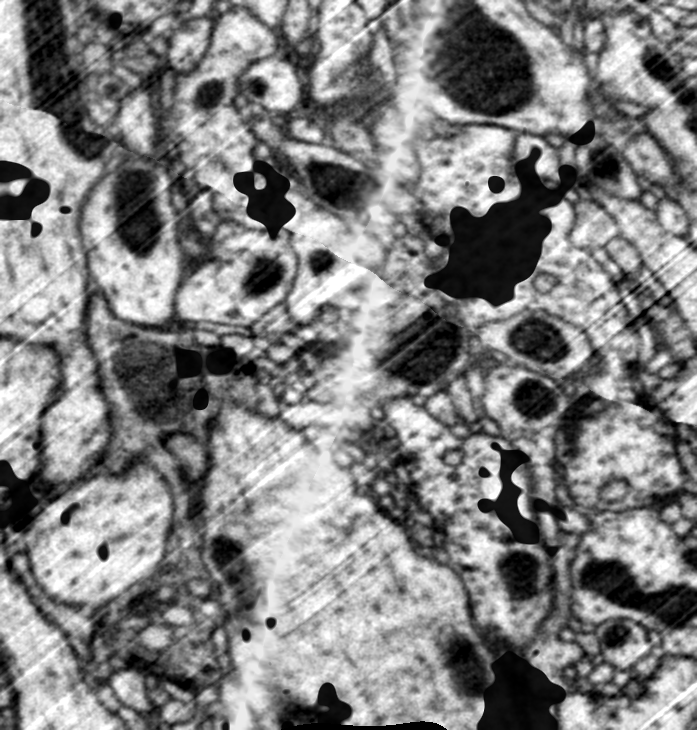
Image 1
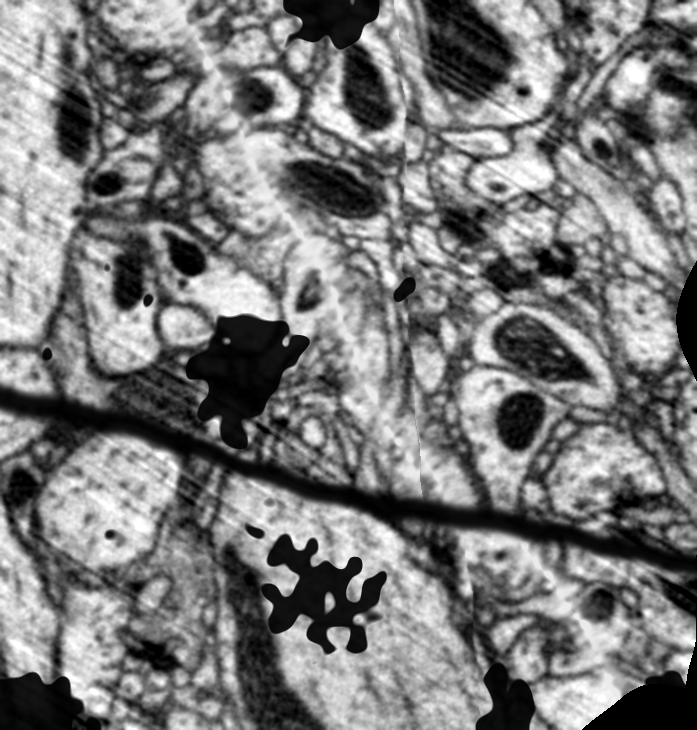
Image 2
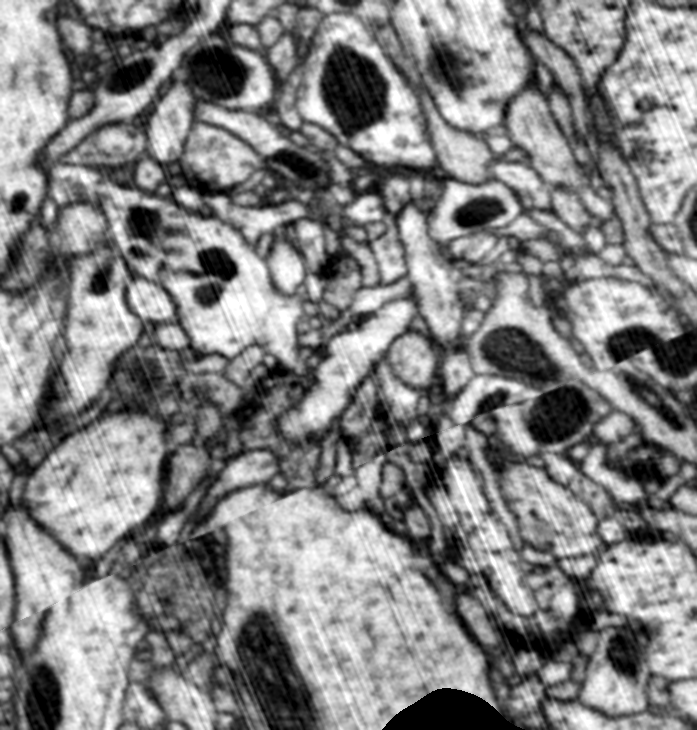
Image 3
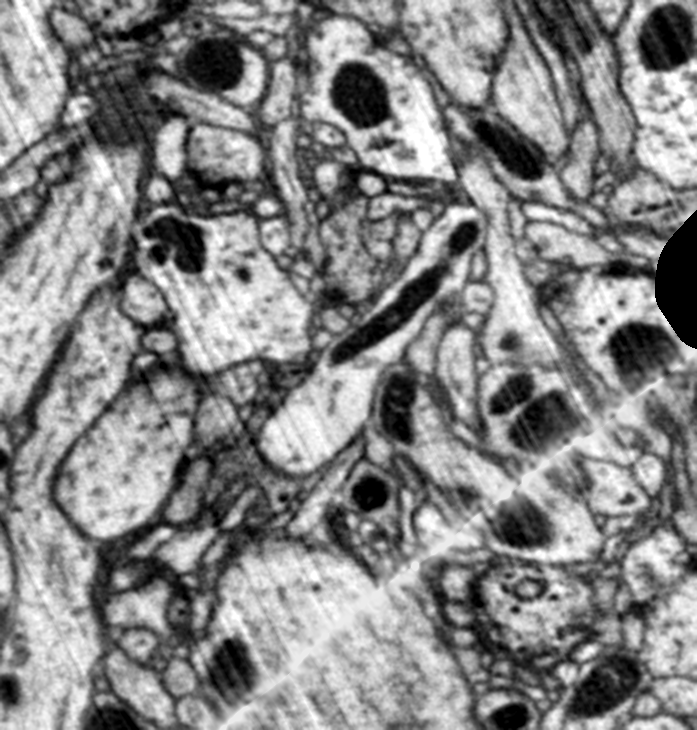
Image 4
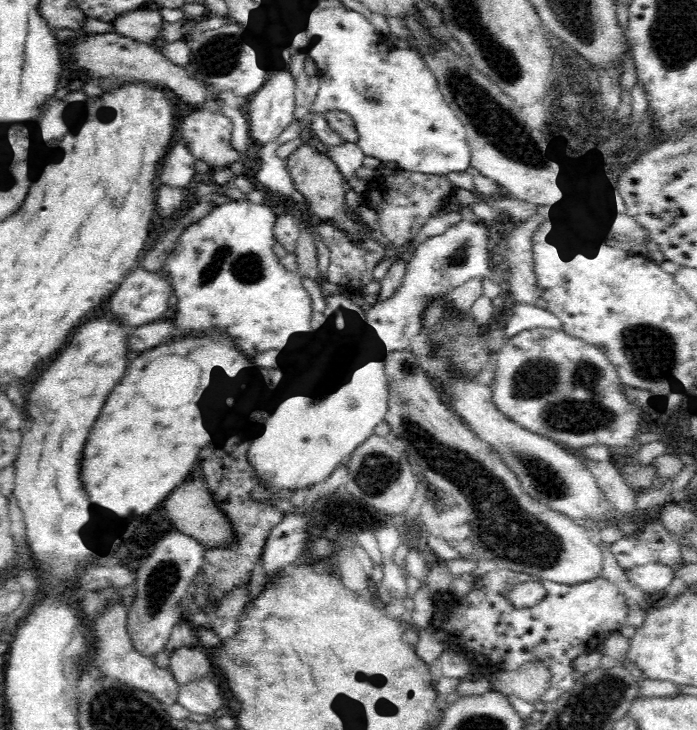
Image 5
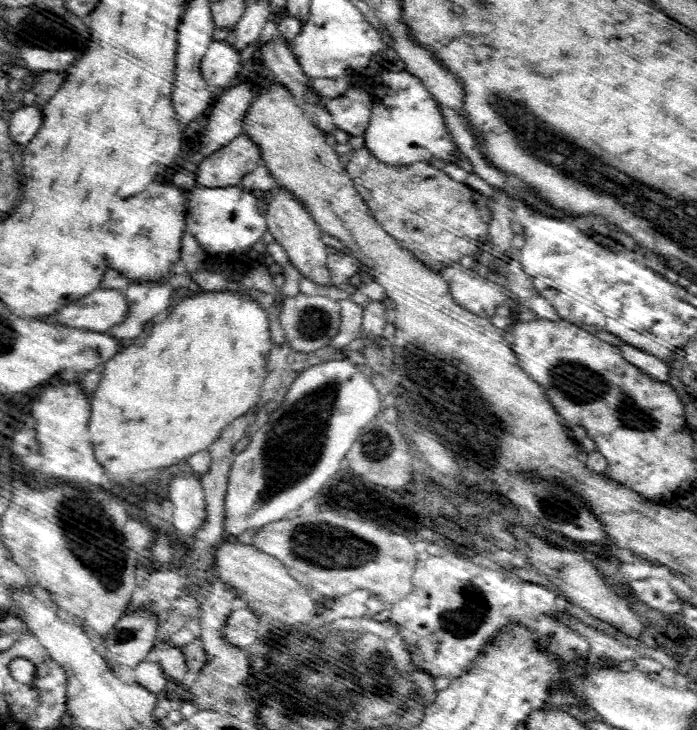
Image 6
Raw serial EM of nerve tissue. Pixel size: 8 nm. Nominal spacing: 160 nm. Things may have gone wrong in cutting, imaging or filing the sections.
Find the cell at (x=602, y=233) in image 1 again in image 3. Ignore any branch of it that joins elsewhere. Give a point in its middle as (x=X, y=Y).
(x=571, y=210)

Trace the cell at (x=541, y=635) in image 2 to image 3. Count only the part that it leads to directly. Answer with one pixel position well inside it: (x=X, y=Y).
(x=526, y=700)

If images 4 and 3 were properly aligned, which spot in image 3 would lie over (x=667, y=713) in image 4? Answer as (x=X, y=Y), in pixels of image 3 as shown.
(x=675, y=713)

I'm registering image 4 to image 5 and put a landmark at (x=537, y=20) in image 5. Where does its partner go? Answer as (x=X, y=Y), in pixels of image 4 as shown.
(x=528, y=27)

